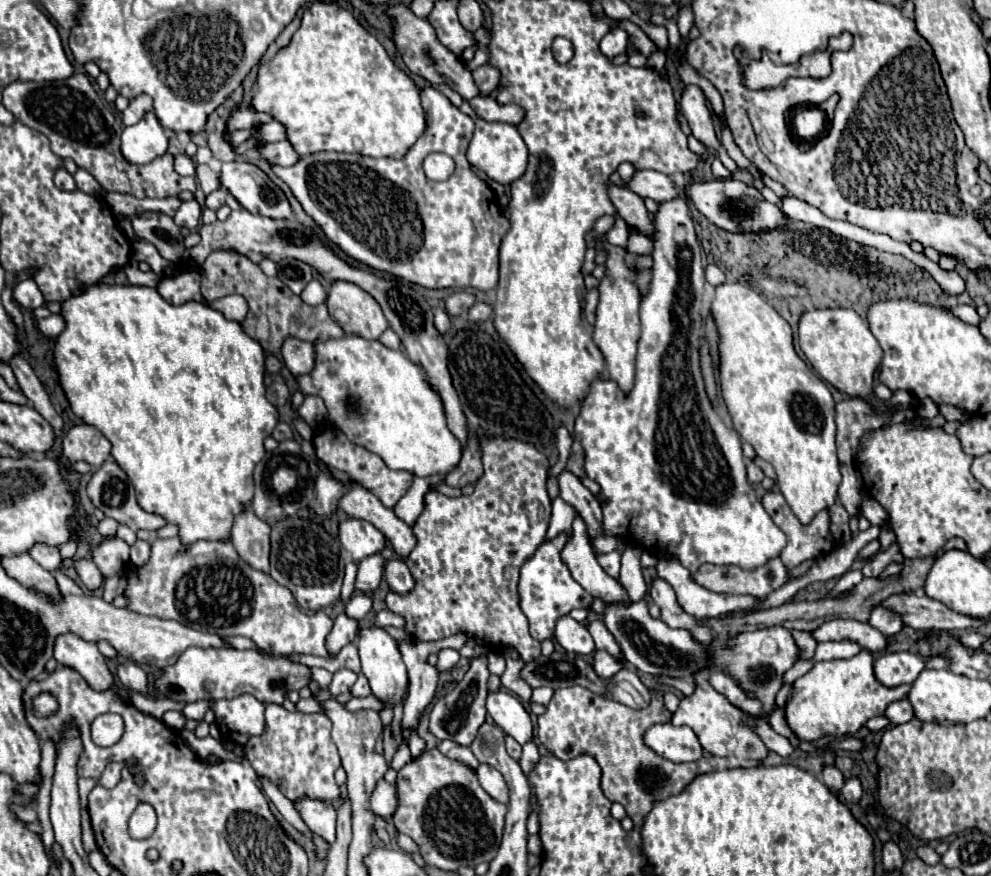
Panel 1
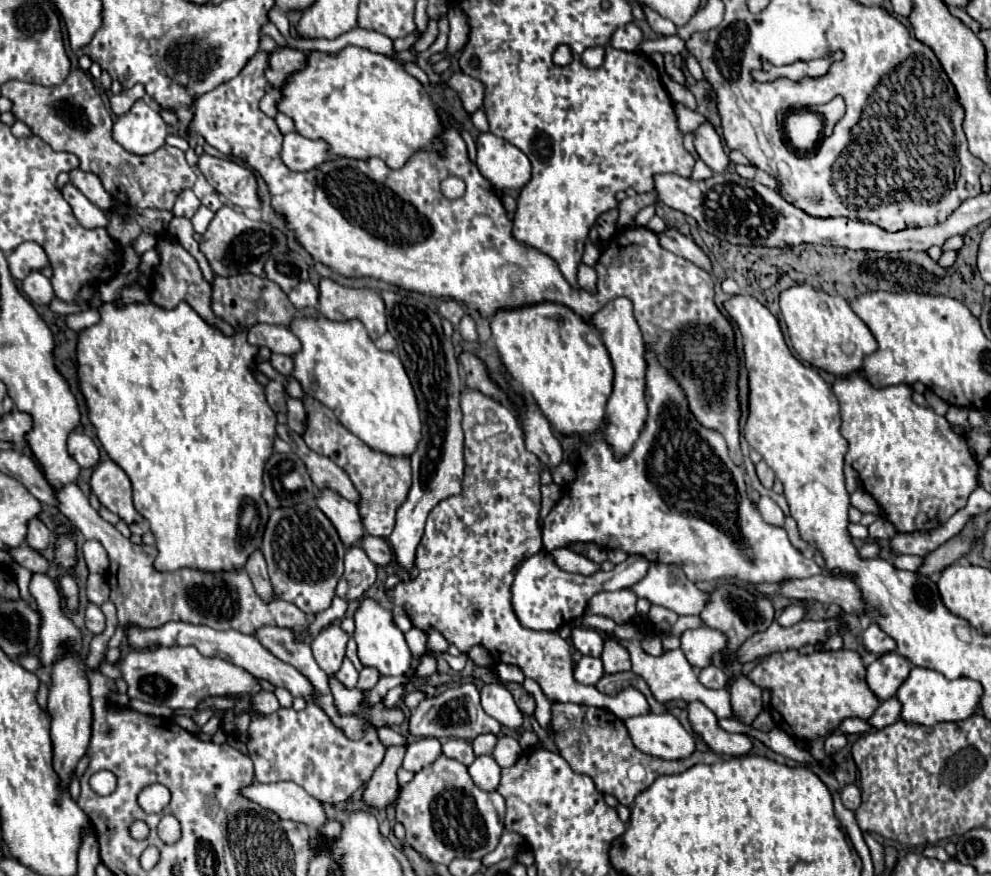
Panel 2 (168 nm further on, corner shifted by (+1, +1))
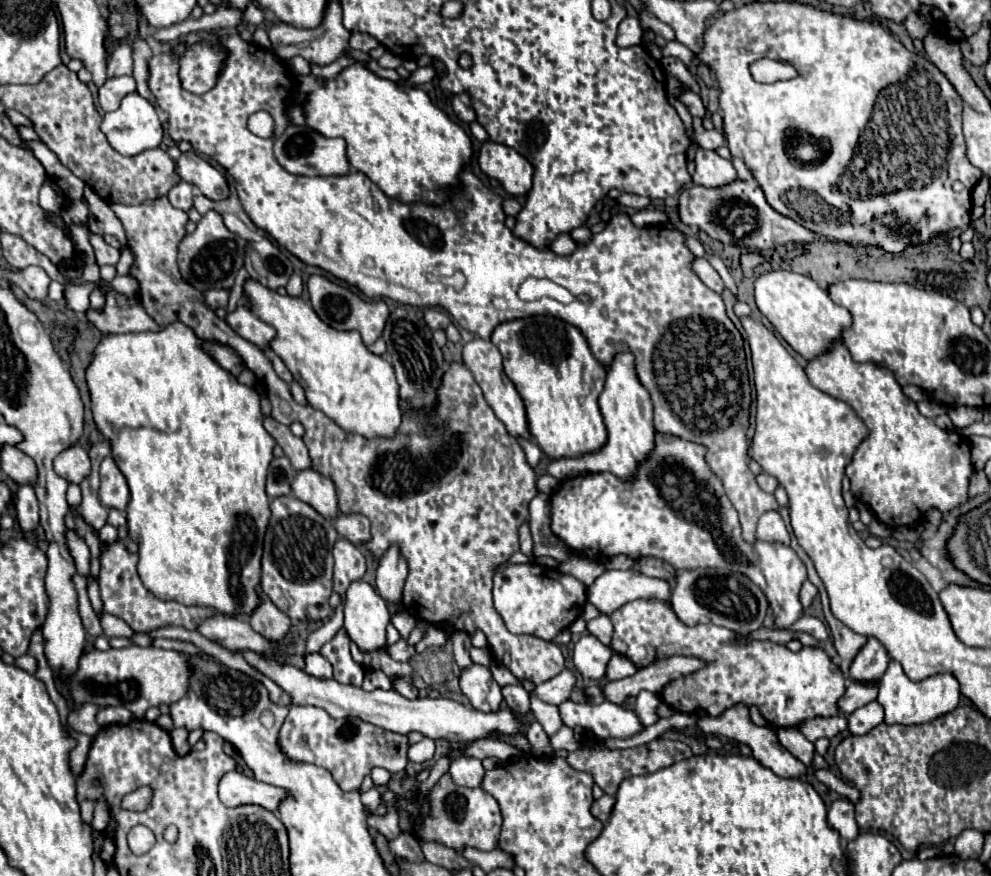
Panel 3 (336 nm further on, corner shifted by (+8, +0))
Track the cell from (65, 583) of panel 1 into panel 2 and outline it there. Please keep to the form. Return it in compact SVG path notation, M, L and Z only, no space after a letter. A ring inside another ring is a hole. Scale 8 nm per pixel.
M19 545L19 547L15 547L15 549L9 549L7 551L9 555L11 555L11 559L15 561L15 563L19 563L21 567L25 567L25 569L29 569L29 571L33 571L33 573L43 573L43 571L47 571L47 559L43 557L43 555L39 555L37 551L33 551L33 549L29 549L27 545Z

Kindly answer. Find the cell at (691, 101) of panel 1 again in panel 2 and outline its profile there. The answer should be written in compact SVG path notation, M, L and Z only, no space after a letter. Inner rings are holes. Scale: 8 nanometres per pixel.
M703 123L695 129L695 149L713 173L723 173L729 167L729 157L725 155L721 139L711 123Z

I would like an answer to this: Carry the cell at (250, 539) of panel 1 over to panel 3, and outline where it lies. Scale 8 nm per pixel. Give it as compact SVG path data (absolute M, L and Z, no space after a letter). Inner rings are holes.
M260 584L256 588L256 592L260 596L260 604L254 608L254 612L250 616L250 626L256 632L260 632L264 638L280 642L288 634L288 630L292 626L290 618L274 606L274 602L264 594Z

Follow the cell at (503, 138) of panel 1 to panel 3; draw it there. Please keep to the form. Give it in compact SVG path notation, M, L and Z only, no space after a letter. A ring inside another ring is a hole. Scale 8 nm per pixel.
M492 140L482 142L478 166L486 176L496 178L512 196L522 196L532 188L532 164L510 146L496 144Z

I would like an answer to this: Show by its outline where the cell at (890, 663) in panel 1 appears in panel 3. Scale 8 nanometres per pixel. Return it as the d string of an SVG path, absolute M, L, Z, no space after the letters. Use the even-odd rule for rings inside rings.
M848 680L846 684L846 694L840 698L840 710L844 714L854 712L862 706L866 706L868 702L876 700L878 696L878 682L876 684L860 684L856 680Z

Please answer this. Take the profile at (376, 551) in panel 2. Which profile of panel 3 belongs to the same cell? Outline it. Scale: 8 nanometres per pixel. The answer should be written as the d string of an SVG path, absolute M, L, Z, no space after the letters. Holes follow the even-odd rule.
M338 514L338 518L334 520L334 526L338 530L338 536L350 540L356 546L366 546L366 542L370 540L370 522L366 516Z

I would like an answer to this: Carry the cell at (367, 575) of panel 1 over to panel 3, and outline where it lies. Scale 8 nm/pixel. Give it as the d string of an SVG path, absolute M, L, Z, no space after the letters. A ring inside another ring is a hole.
M340 538L334 546L334 592L340 596L342 604L346 600L346 590L352 582L362 580L366 572L366 560L364 552L354 546L352 542Z

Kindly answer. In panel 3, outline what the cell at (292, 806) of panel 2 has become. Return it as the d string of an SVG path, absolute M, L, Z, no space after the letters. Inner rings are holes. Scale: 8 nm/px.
M236 770L222 776L218 792L220 792L220 800L228 808L236 808L242 804L256 804L270 812L278 812L280 802L290 796L288 790L284 788L258 782Z

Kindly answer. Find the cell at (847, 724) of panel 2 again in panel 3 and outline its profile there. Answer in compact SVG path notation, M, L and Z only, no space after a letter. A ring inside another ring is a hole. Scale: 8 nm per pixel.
M832 716L832 718L824 718L824 720L808 720L808 722L800 724L798 730L810 742L816 742L818 738L832 738L832 736L844 732L846 728L848 728L846 716Z

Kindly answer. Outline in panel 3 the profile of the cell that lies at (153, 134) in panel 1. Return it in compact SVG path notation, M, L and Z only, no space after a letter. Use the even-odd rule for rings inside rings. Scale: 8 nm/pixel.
M128 94L120 108L114 110L114 112L108 112L102 120L102 132L106 134L110 146L114 150L118 150L120 154L124 156L136 156L144 150L150 150L150 148L158 148L160 142L162 142L162 124L158 120L158 114L156 114L156 108L146 100L142 98L140 94Z

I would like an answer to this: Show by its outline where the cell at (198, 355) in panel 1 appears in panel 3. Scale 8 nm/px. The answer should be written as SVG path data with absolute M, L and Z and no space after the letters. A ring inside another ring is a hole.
M172 322L168 326L164 326L160 332L128 332L128 334L106 334L94 348L94 356L92 356L92 362L90 366L86 368L86 382L88 382L88 390L90 390L90 398L92 398L92 416L94 416L94 422L100 430L100 434L110 442L110 450L112 450L112 458L116 462L116 466L120 468L120 472L124 474L126 482L128 482L128 488L130 488L130 502L128 502L128 508L126 508L126 514L128 514L128 532L130 532L130 538L140 546L138 554L140 554L140 562L138 562L138 574L144 582L144 586L156 594L158 598L162 600L176 600L176 602L182 602L182 604L196 604L196 606L212 606L216 608L220 614L226 614L226 616L232 616L234 612L244 612L240 614L242 618L248 620L248 616L252 614L252 608L256 608L256 604L260 602L258 596L256 596L256 584L260 582L260 558L262 558L262 540L264 540L264 532L266 532L266 526L268 526L268 518L270 518L270 500L266 496L266 490L264 490L264 484L266 484L266 472L268 472L268 464L272 460L272 448L274 448L274 438L264 430L264 416L260 412L260 396L254 388L246 386L246 384L240 384L236 376L232 376L228 370L224 370L206 350L204 350L204 340L196 336L196 332L182 324L182 322Z

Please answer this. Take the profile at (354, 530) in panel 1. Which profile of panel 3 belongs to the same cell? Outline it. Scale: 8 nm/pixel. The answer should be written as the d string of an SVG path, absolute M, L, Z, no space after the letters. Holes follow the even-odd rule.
M316 470L298 472L292 482L292 494L306 504L312 504L312 508L316 508L316 512L320 512L328 520L336 520L340 512L332 480L320 476Z

